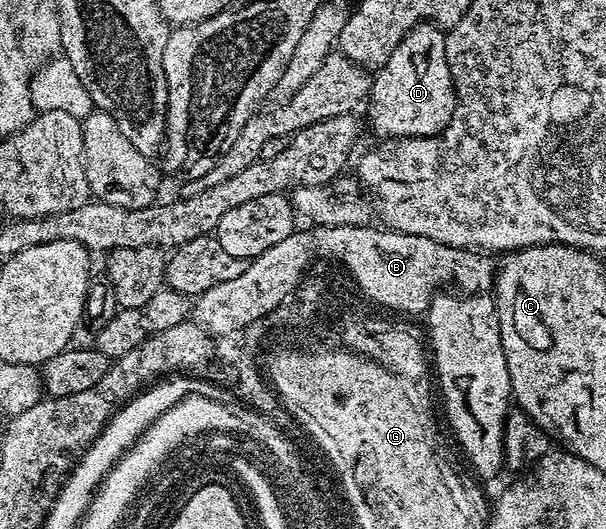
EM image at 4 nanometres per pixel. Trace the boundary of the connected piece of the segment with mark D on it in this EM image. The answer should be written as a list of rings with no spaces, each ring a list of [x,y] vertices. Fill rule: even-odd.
[[[432,21],[418,23],[413,30],[409,31],[407,37],[405,37],[391,53],[389,60],[379,68],[376,75],[372,78],[367,96],[367,104],[369,103],[369,123],[371,126],[373,126],[373,131],[375,134],[382,135],[382,137],[385,138],[382,140],[396,141],[399,139],[422,139],[428,135],[440,135],[441,132],[444,131],[446,125],[451,121],[451,117],[455,113],[455,105],[457,104],[457,90],[453,84],[451,69],[447,65],[447,45],[445,44],[445,36],[446,32]]]

